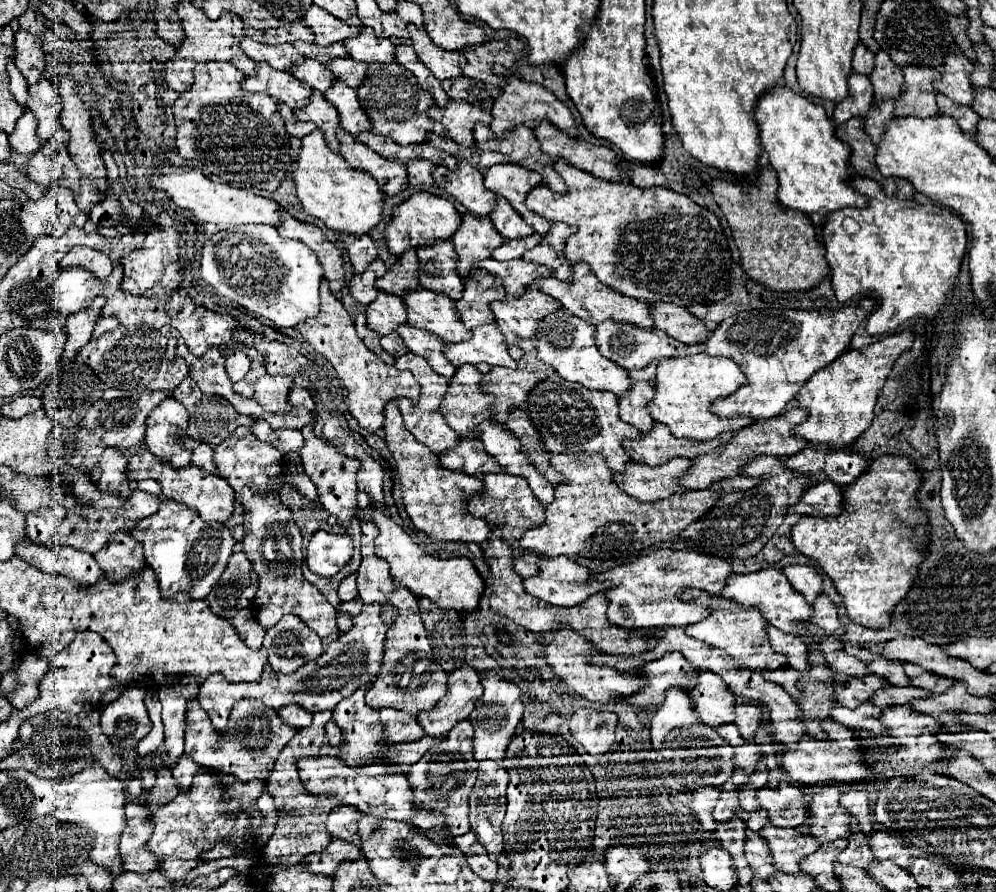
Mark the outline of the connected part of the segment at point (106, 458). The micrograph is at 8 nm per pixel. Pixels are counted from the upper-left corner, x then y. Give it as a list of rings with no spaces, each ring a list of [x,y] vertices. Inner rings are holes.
[[[107,448],[99,460],[99,468],[101,468],[101,478],[95,484],[99,492],[123,498],[131,494],[127,480],[127,458],[121,450]]]

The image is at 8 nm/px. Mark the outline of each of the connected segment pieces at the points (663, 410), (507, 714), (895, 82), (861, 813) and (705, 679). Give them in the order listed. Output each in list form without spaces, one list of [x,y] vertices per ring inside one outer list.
[[[693,354],[693,356],[683,356],[683,358],[663,358],[657,364],[655,398],[651,400],[649,412],[655,422],[669,426],[669,432],[675,434],[677,438],[711,440],[719,436],[721,432],[735,432],[751,424],[751,420],[745,416],[719,418],[709,410],[715,398],[729,396],[743,384],[747,384],[747,380],[741,368],[727,358],[711,358],[707,354]]]
[[[485,674],[483,678],[483,696],[475,704],[469,720],[475,726],[473,734],[473,750],[475,750],[475,760],[495,760],[501,762],[507,752],[507,744],[515,736],[515,728],[519,726],[523,718],[523,704],[519,700],[519,688],[509,682],[499,682],[499,678]]]
[[[887,52],[875,54],[875,70],[869,76],[875,88],[875,100],[895,100],[901,96],[901,84],[903,84],[903,72],[899,66],[891,62]]]
[[[849,791],[841,796],[841,808],[845,808],[849,814],[853,814],[859,822],[869,822],[867,815],[872,814],[870,799],[865,791]]]
[[[697,672],[697,684],[685,688],[693,700],[695,712],[701,722],[709,726],[719,726],[735,720],[733,694],[727,690],[725,682],[715,672]]]

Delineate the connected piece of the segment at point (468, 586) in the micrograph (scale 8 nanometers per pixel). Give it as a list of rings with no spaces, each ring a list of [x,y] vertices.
[[[371,506],[371,522],[379,528],[377,540],[375,540],[375,554],[389,562],[393,578],[411,590],[417,596],[427,596],[433,602],[439,604],[439,608],[453,608],[457,612],[473,612],[477,608],[479,596],[483,592],[483,580],[479,572],[475,570],[473,562],[465,556],[453,556],[453,558],[435,558],[427,554],[419,544],[415,544],[409,534],[395,524],[393,518],[389,518],[381,508]]]

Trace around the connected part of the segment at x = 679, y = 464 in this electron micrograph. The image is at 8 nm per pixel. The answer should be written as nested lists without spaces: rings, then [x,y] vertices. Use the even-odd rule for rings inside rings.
[[[675,458],[659,468],[651,468],[639,462],[629,462],[625,472],[613,474],[613,480],[629,496],[641,502],[653,502],[669,498],[671,494],[677,492],[685,492],[687,488],[679,486],[677,480],[689,466],[691,466],[689,458]]]

